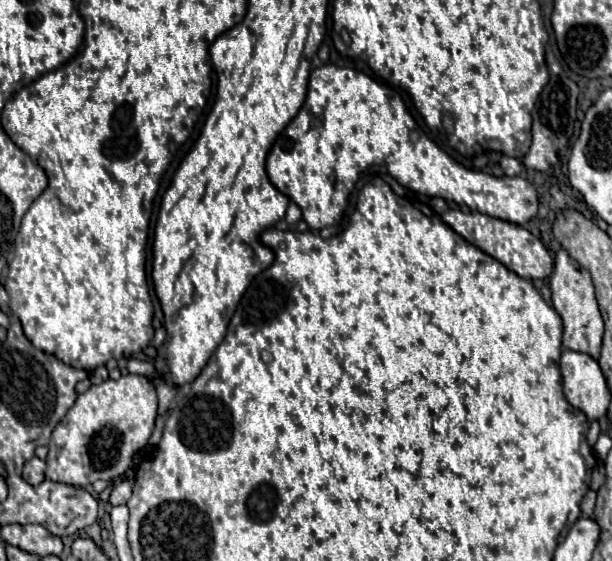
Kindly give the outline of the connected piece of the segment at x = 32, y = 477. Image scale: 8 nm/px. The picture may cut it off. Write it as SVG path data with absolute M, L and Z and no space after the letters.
M32 457L26 465L24 465L24 479L30 483L30 485L40 485L44 481L44 469L46 469L46 463L38 457Z

